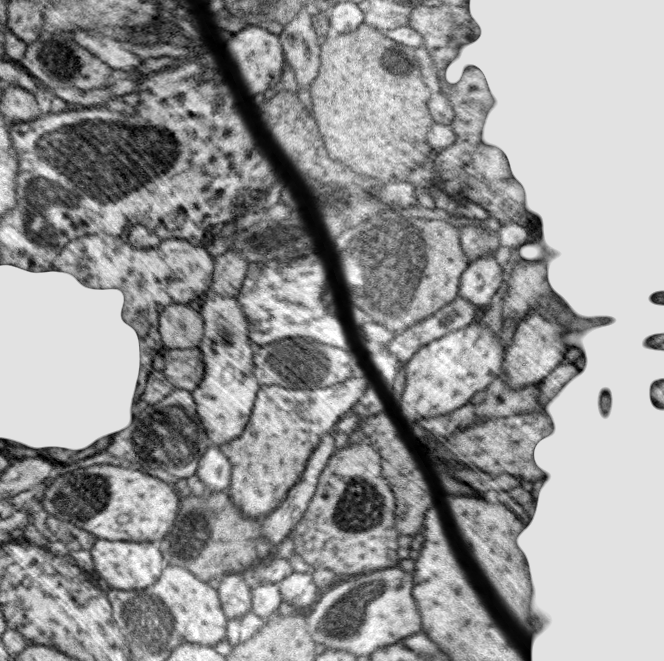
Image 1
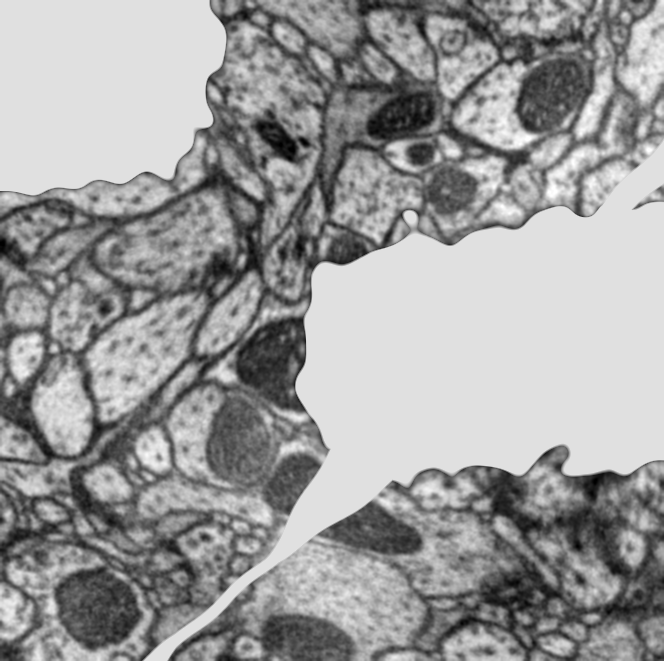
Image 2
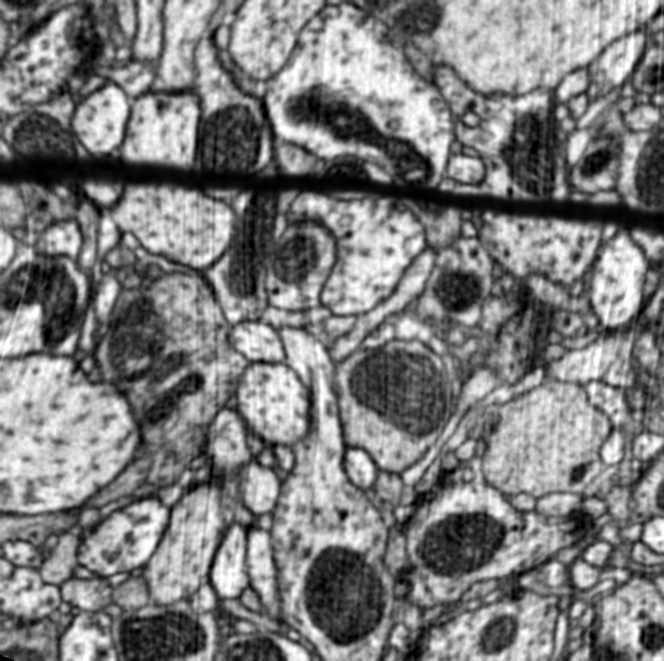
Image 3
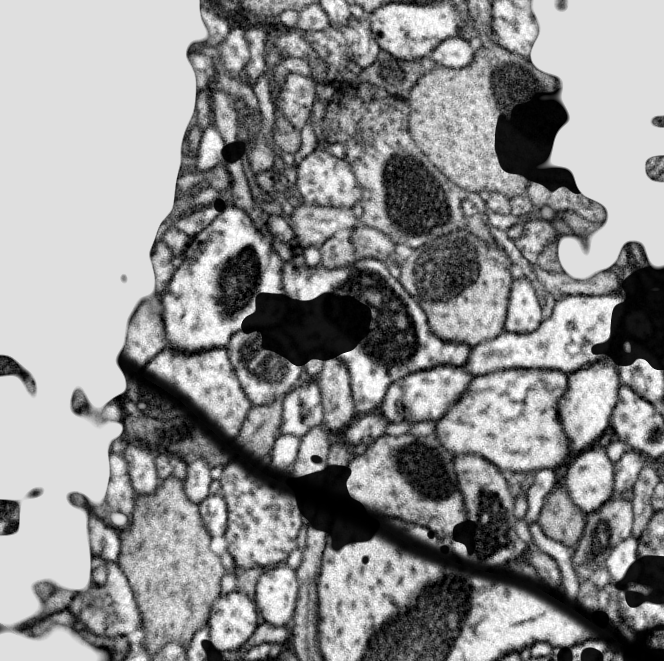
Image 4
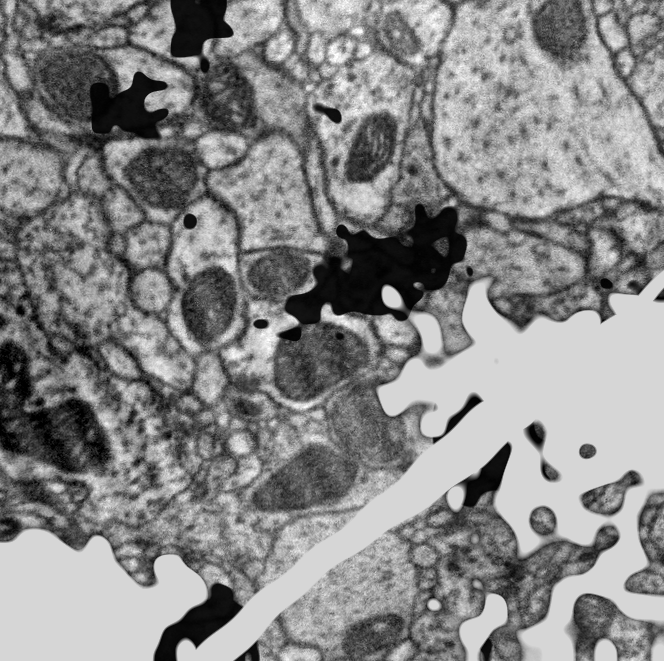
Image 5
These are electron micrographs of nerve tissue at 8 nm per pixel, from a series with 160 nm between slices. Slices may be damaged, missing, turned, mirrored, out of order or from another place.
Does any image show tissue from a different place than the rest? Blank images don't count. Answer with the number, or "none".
none

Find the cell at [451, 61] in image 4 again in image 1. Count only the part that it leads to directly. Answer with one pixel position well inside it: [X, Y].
[345, 16]

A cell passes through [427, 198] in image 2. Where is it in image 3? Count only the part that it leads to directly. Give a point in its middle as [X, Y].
[232, 141]

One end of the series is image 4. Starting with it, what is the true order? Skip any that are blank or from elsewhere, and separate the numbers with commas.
4, 2, 5, 1, 3

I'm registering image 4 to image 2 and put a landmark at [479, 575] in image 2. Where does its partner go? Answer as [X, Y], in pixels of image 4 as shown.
[356, 100]

